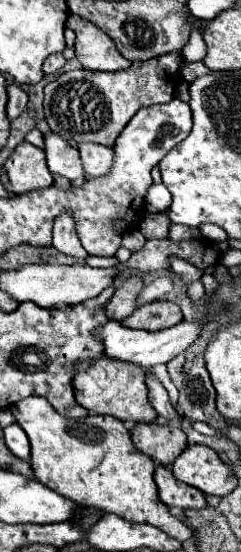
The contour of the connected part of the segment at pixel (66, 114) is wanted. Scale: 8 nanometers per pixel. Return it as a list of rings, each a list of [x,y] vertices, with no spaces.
[[[173,52],[147,62],[133,62],[131,68],[123,72],[89,72],[79,68],[59,74],[45,86],[45,122],[55,134],[61,134],[65,142],[97,142],[113,146],[117,136],[141,108],[165,104],[175,98],[181,62],[183,56]]]

